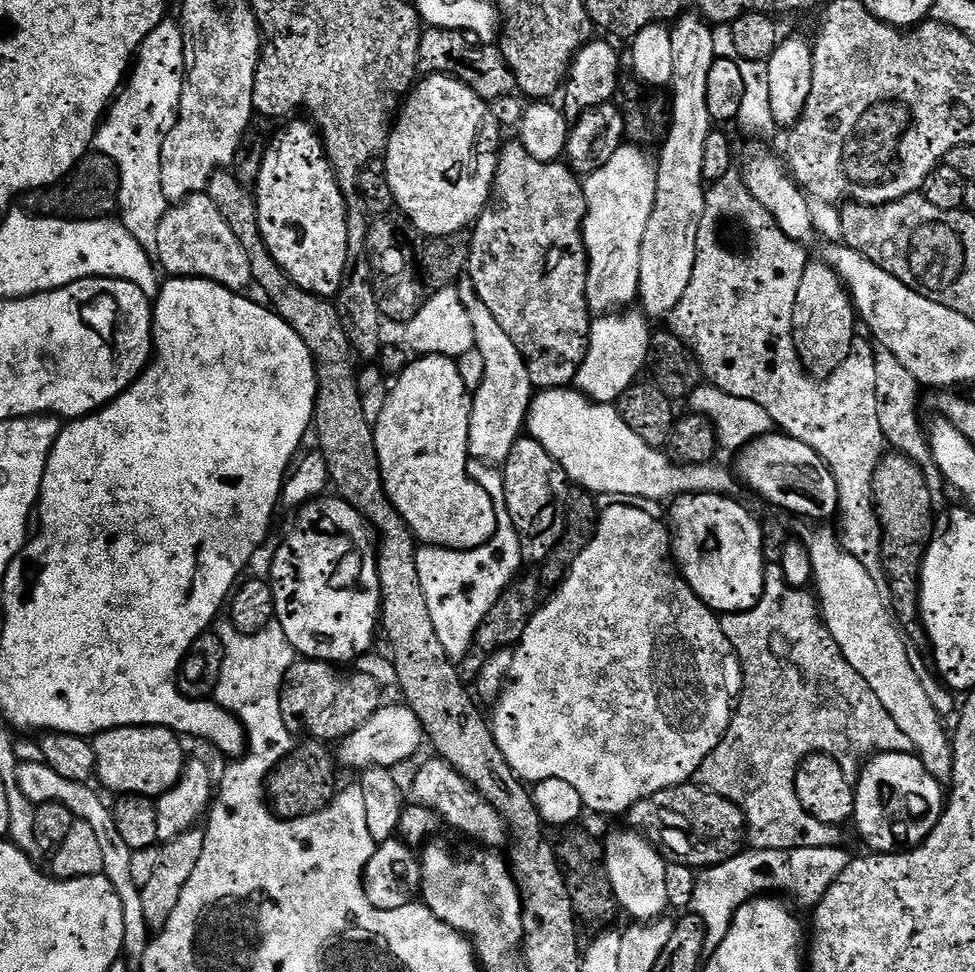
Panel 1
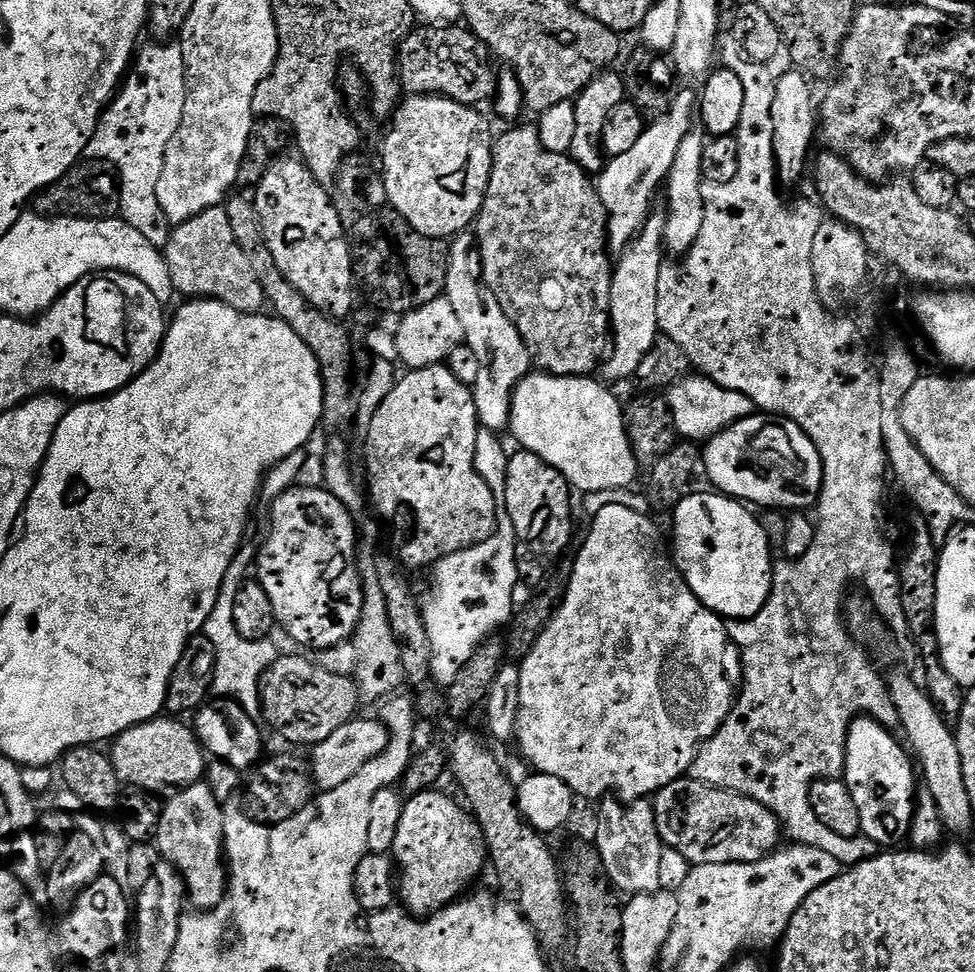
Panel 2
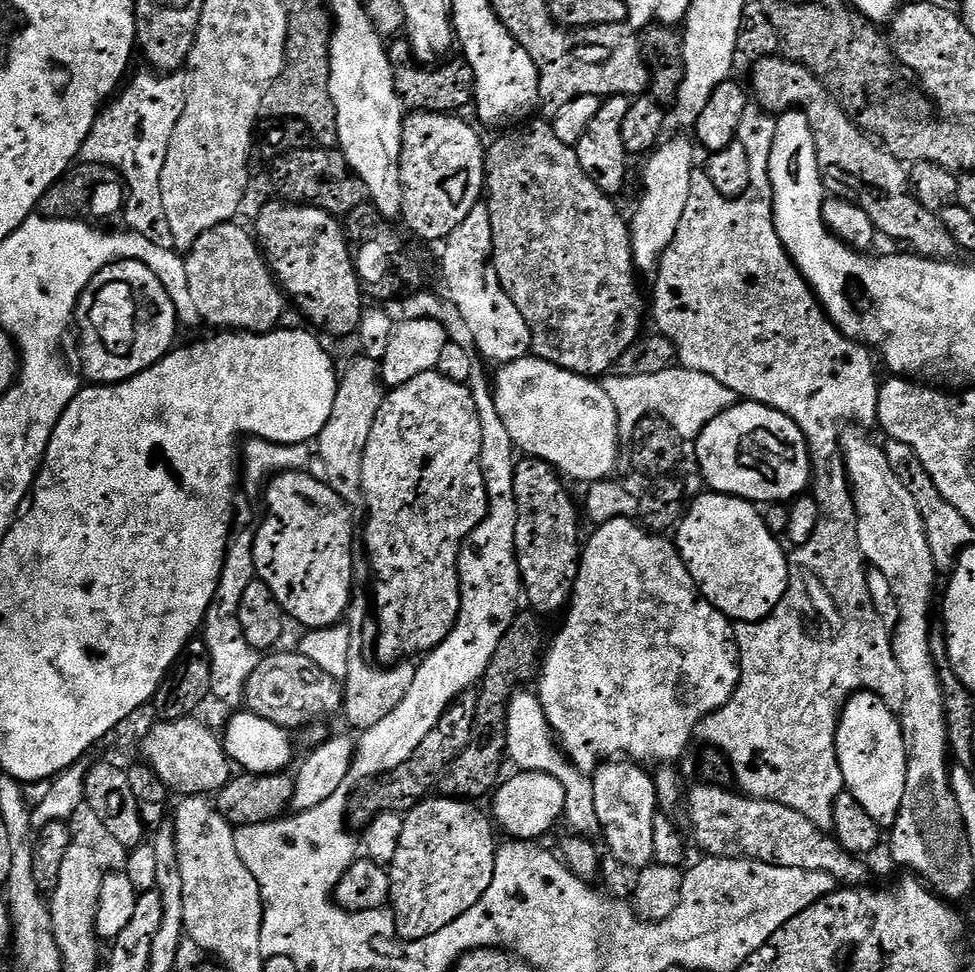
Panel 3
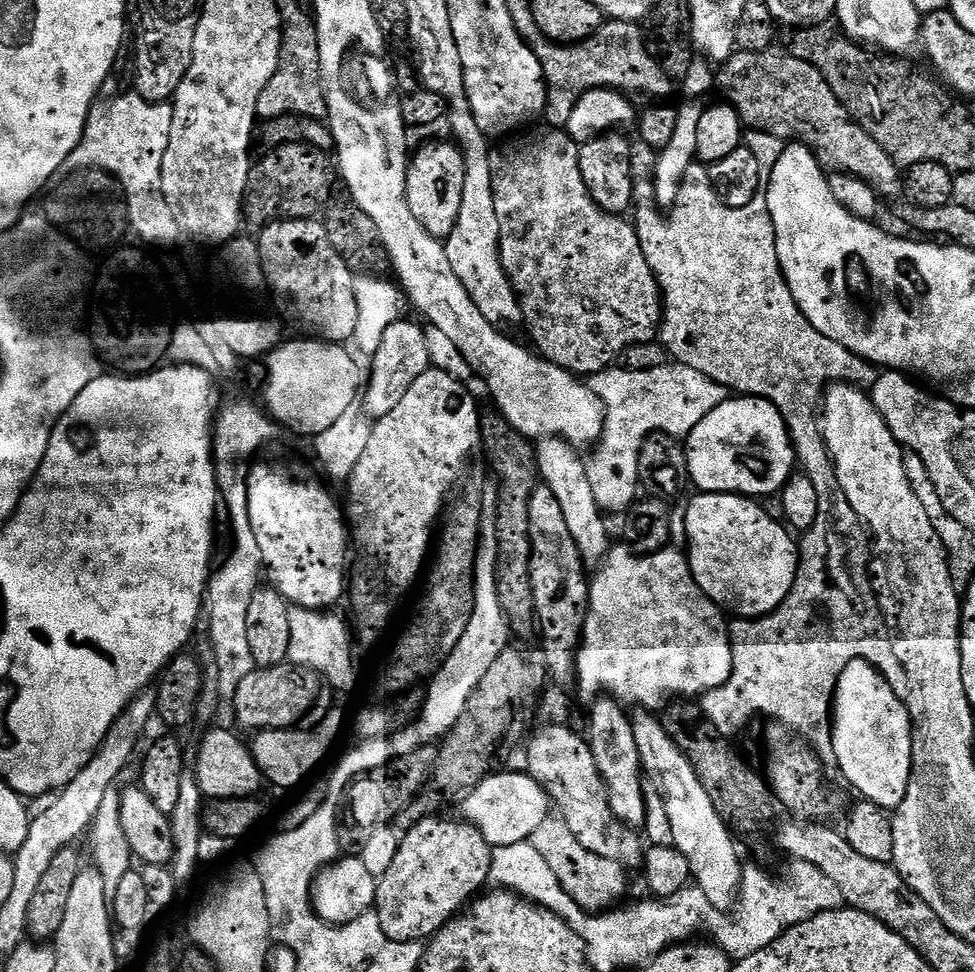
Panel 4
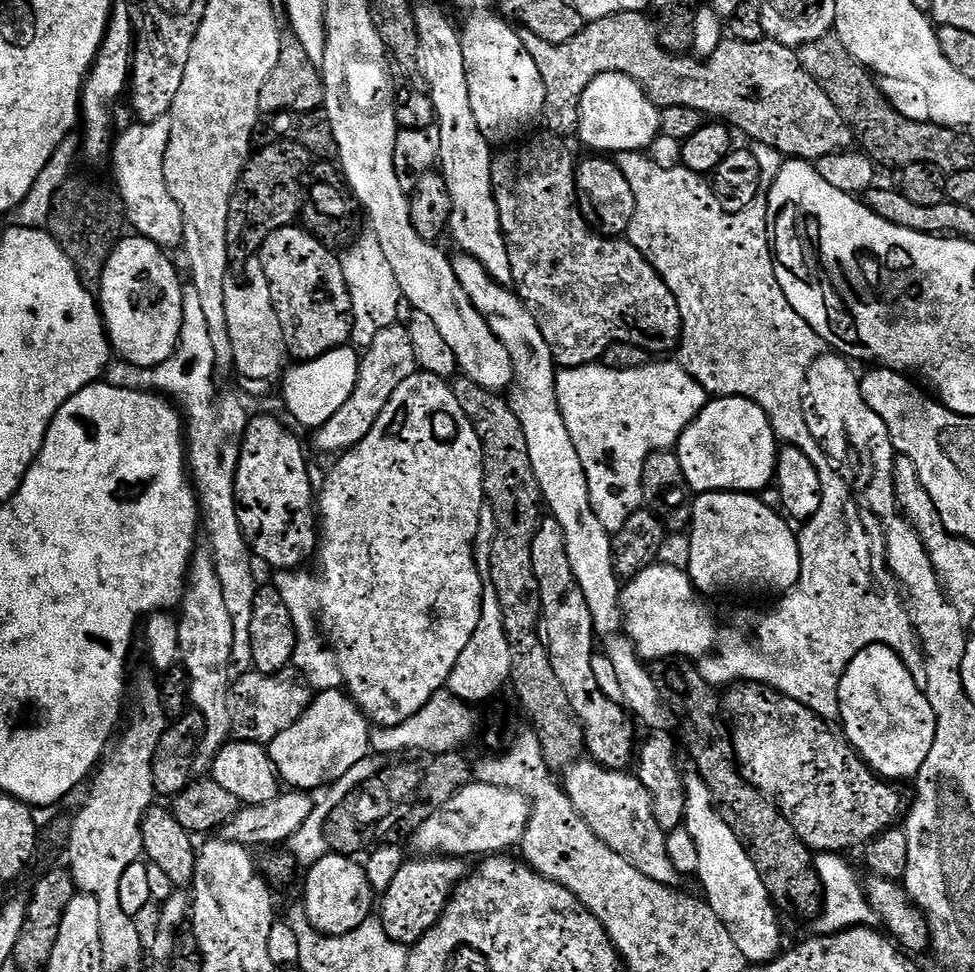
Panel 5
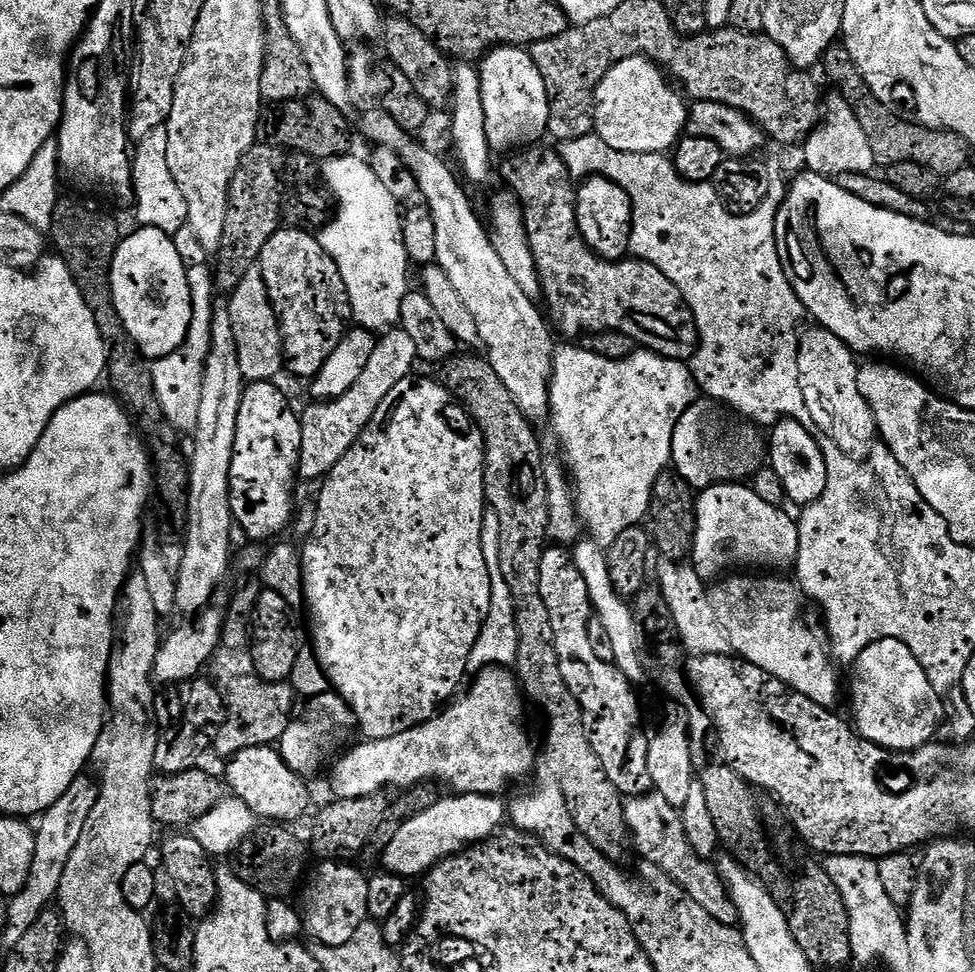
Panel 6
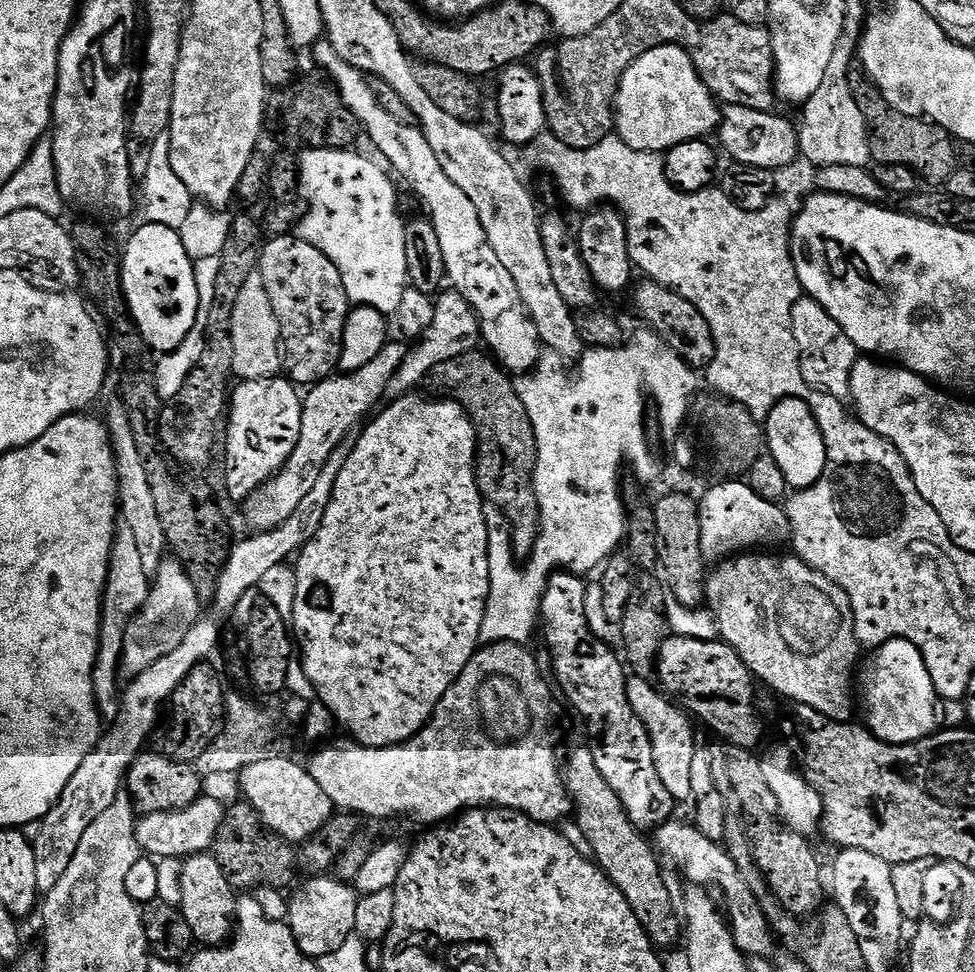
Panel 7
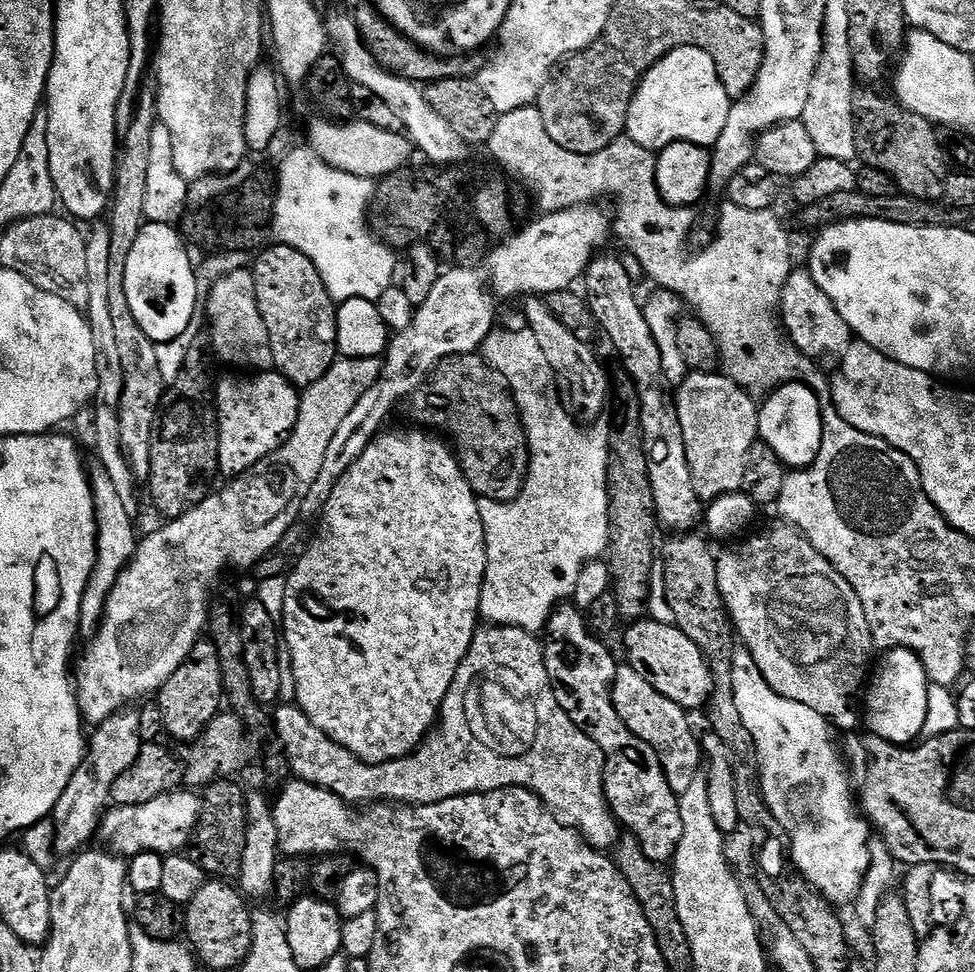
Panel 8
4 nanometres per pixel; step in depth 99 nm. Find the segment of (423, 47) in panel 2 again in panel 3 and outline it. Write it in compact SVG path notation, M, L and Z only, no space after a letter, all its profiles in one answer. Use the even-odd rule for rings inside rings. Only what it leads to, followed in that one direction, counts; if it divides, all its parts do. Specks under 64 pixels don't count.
M403 43L400 44L394 45L393 48L391 45L390 59L396 93L400 103L409 113L443 112L456 114L461 111L459 108L466 107L470 102L473 103L474 85L472 71L467 60L463 58L449 59L447 62L441 62L435 66L421 66L410 55L409 49Z

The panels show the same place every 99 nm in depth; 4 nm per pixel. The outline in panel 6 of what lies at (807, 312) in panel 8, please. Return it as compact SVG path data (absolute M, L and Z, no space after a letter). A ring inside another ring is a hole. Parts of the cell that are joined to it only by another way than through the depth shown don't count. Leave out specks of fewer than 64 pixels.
M811 327L800 335L797 360L799 386L805 395L818 398L819 404L828 414L835 449L850 457L864 459L871 453L878 433L873 412L858 390L860 364L856 362L856 354L825 328Z

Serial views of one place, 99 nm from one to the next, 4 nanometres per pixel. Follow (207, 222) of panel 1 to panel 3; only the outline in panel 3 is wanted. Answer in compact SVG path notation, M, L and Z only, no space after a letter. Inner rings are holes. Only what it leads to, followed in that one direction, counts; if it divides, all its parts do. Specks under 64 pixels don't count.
M229 222L214 226L214 230L206 230L187 255L184 256L186 278L190 286L190 294L194 306L198 309L201 321L205 325L213 324L216 330L234 332L271 332L281 327L284 316L284 300L286 296L278 287L273 273L270 271L257 237L248 232L240 222Z

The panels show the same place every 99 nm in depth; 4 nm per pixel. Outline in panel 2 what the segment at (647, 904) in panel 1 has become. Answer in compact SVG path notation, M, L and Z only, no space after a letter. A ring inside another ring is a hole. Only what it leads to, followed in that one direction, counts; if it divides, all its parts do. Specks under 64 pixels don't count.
M606 798L601 801L599 808L594 843L602 855L607 876L617 891L630 896L659 891L659 871L664 845L657 834L652 804L647 799L621 802Z

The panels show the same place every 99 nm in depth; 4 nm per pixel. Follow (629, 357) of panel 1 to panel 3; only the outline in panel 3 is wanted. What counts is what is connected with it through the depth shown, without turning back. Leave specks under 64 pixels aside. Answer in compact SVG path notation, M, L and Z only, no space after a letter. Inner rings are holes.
M680 134L677 140L665 139L647 157L649 160L644 164L644 189L641 190L640 201L636 204L636 213L630 216L632 262L639 271L641 268L649 274L656 272L663 252L674 241L674 234L678 231L690 196L690 178L694 169L692 163L694 144L689 137L688 141L684 136L687 135Z

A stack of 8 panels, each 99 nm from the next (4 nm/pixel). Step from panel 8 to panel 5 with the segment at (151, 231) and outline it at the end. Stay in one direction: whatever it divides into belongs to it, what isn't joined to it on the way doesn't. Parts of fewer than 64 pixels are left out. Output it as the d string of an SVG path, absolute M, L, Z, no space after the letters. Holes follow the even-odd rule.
M128 235L121 239L110 254L98 287L108 292L104 296L103 311L116 312L106 320L106 332L110 337L111 347L115 351L117 348L130 363L137 364L137 369L143 370L155 368L156 365L166 362L166 358L170 358L170 354L175 350L176 343L180 340L184 294L182 276L173 264L173 257L144 236ZM127 284L136 284L136 292L144 300L138 301L137 304L132 300L116 300L112 291L115 288L124 288Z

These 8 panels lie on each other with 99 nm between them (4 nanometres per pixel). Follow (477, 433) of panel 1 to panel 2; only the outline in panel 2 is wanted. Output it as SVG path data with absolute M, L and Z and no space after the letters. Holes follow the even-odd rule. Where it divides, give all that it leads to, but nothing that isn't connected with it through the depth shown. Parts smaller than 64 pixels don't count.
M465 230L451 241L448 249L448 273L444 287L458 322L462 322L464 343L478 354L478 382L472 388L472 397L476 403L476 419L481 429L499 433L500 428L507 429L512 418L512 399L514 390L533 371L534 365L524 345L522 334L510 322L502 310L498 298L487 288L482 279L484 271L480 261L478 241L471 231Z

